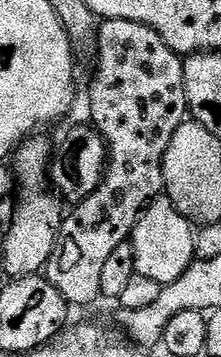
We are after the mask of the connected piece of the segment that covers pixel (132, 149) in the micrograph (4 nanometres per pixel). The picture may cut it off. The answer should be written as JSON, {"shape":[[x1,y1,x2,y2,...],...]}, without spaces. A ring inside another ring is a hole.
{"shape":[[104,20,98,34,98,62,91,76,92,85,88,88,88,108,92,111,91,123,104,135,104,140,108,143,108,162,104,166,104,175,101,176,100,185,96,187,94,194,87,196,82,203,75,205,65,215,64,225,60,231,56,249,46,269,46,279,55,286,58,294,62,294,62,298,66,298,69,305,72,306,76,306,76,304,92,304,95,300,99,301,101,299,102,265,110,259,110,253,117,246,129,243,132,232,136,228,136,223,140,221,140,216,144,213,144,209,164,192,164,155,178,130,178,126,182,126,189,115,186,86,184,85,184,60,180,53,170,50,170,46,166,46,166,42,162,42,162,38,154,29,148,28,144,24,130,22,129,20]]}

